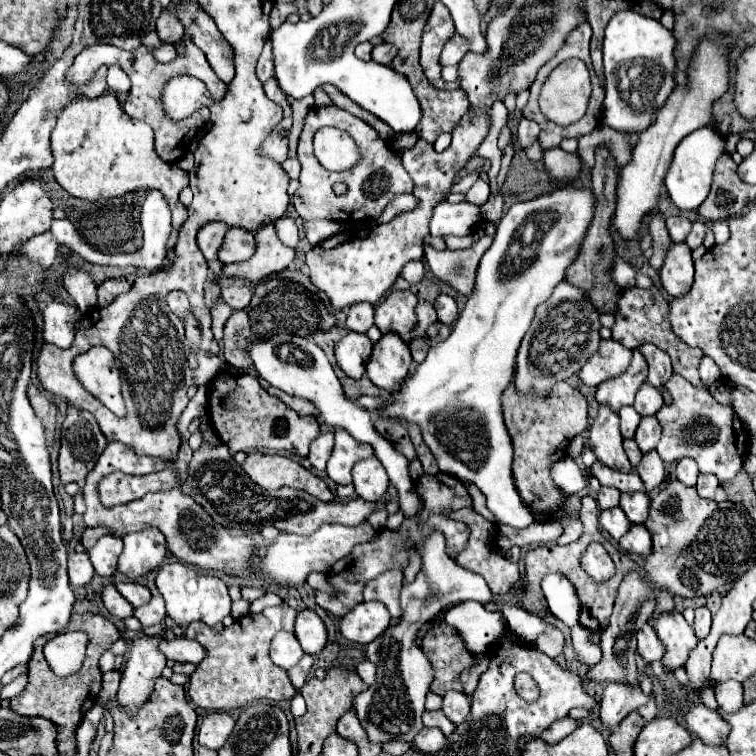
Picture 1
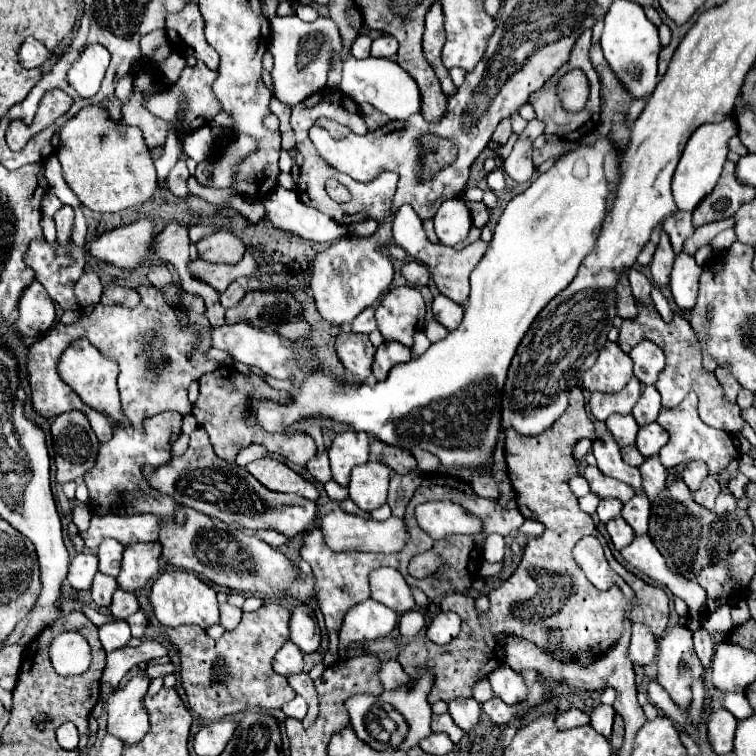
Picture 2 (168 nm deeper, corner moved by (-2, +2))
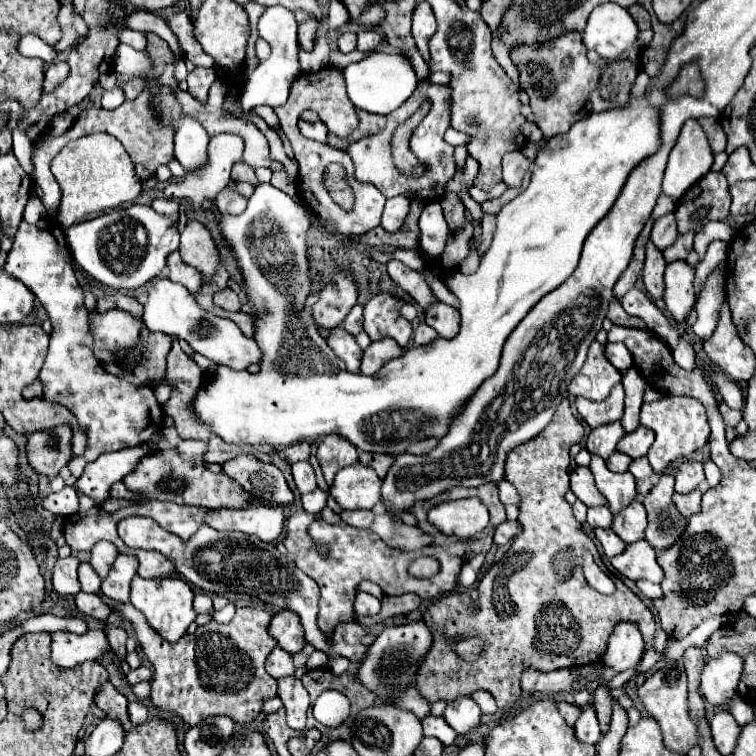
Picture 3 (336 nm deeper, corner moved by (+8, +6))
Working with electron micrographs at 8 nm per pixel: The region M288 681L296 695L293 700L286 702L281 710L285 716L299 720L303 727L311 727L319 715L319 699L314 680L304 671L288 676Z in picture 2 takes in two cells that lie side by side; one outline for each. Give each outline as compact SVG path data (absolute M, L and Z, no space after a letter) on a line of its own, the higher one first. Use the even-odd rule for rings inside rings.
M304 671L288 676L288 681L296 695L303 697L304 702L307 702L308 712L300 722L303 727L311 727L319 715L319 699L317 698L318 693L315 689L314 680L310 678L307 671Z
M295 695L295 698L290 702L286 702L281 707L281 710L285 713L287 717L293 717L296 720L303 720L308 712L307 702L304 702L303 697Z

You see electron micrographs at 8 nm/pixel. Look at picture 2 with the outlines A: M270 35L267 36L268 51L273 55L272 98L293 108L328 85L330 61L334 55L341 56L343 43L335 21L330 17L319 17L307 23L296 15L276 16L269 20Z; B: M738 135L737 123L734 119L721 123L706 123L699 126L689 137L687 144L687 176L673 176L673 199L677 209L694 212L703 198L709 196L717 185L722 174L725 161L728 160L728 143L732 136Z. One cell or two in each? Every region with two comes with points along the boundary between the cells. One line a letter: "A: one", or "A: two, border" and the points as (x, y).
A: one
B: one

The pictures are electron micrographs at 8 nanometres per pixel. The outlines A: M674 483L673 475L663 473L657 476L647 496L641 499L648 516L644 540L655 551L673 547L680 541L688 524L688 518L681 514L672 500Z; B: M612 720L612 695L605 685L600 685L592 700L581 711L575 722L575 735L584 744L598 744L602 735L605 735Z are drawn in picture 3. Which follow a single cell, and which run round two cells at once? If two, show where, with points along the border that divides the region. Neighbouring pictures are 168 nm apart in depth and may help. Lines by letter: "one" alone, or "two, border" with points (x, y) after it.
A: one
B: two, border (591, 702), (596, 718), (602, 734)

